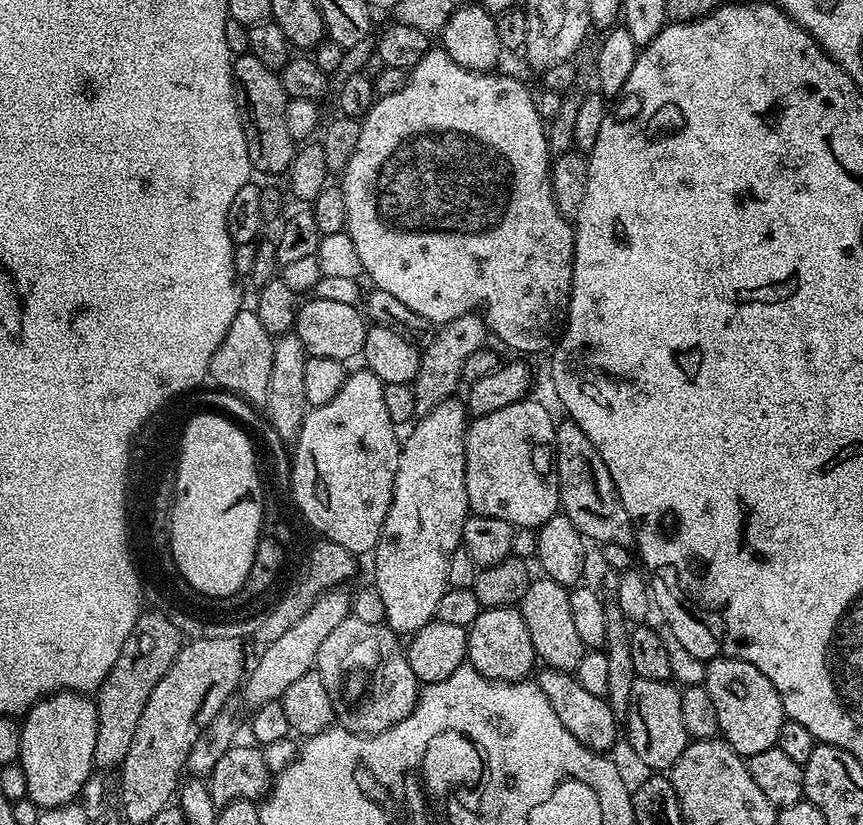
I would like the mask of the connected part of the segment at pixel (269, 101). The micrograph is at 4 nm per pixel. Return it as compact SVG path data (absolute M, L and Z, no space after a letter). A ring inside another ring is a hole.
M250 54L237 55L232 62L232 78L242 97L244 133L248 157L257 173L269 172L276 176L287 173L298 147L286 126L286 106L290 97L280 81L280 72L270 70Z

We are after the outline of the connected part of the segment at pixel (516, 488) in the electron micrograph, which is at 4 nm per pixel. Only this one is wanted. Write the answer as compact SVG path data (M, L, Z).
M531 398L519 400L510 406L502 406L502 410L475 417L469 423L468 437L464 440L464 469L468 507L475 515L502 518L502 522L510 522L517 529L539 530L551 516L561 511L560 479L554 463L556 426L557 421Z

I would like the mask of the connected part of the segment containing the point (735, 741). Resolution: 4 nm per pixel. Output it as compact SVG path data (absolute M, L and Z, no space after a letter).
M715 656L704 665L703 685L718 714L719 735L739 756L747 758L777 747L780 727L786 719L784 707L778 690L774 690L770 678L758 666L733 656Z

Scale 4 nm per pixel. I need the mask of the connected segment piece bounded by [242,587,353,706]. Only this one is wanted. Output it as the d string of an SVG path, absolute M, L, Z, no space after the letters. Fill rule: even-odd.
M339 587L332 589L331 592L322 593L312 603L310 610L306 610L306 614L302 614L302 618L298 618L290 626L290 630L286 630L286 634L282 634L282 638L277 638L275 642L266 645L261 651L264 653L257 658L256 665L253 668L251 665L243 683L242 696L244 692L246 703L259 706L271 700L279 700L286 694L286 686L290 686L290 682L295 682L296 679L302 678L302 674L315 669L322 642L326 642L326 638L335 630L338 622L345 620L352 611L353 593L344 591L348 590Z

